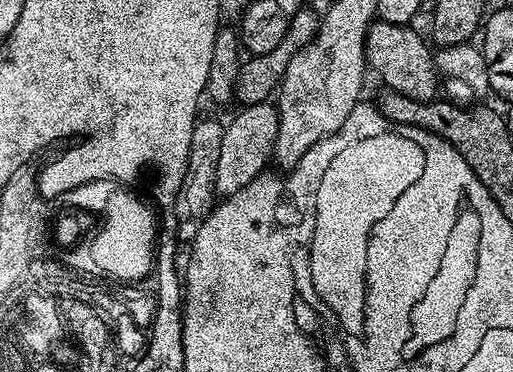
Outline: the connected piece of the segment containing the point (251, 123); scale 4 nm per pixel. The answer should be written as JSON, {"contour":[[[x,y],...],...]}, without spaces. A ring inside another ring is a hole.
{"contour":[[[272,102],[242,106],[240,110],[230,123],[224,124],[223,146],[219,148],[219,166],[215,169],[215,189],[221,197],[239,193],[266,170],[265,162],[270,162],[277,136],[277,109]]]}

